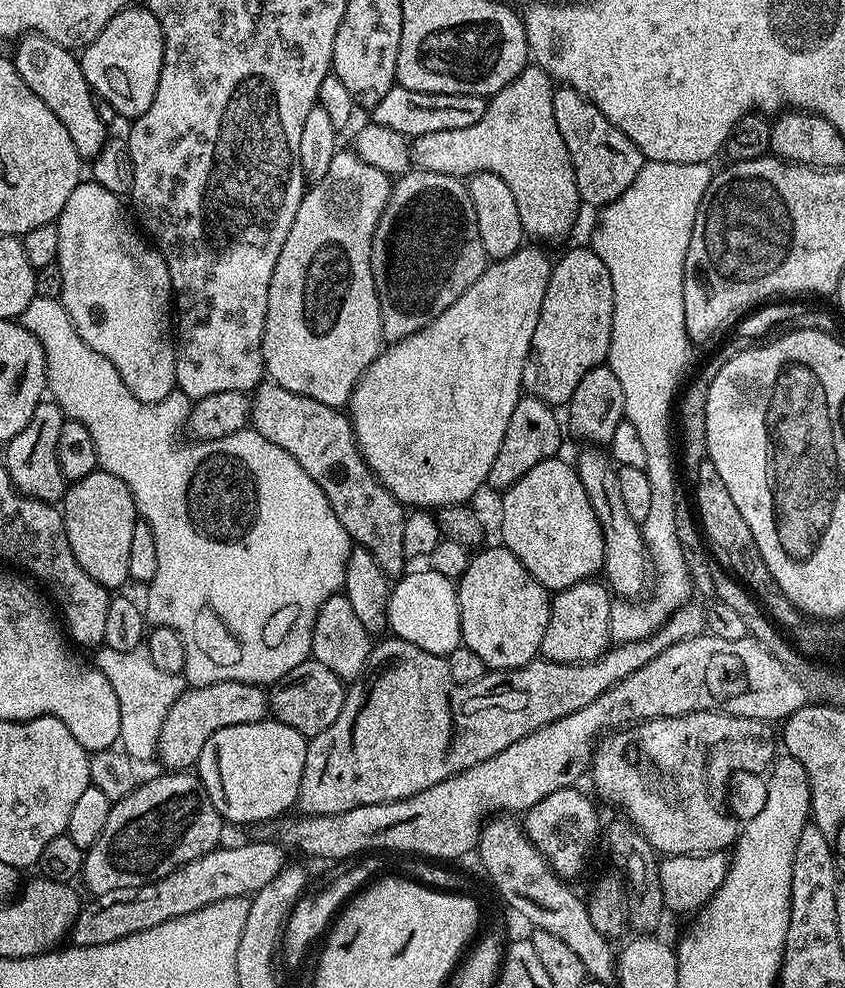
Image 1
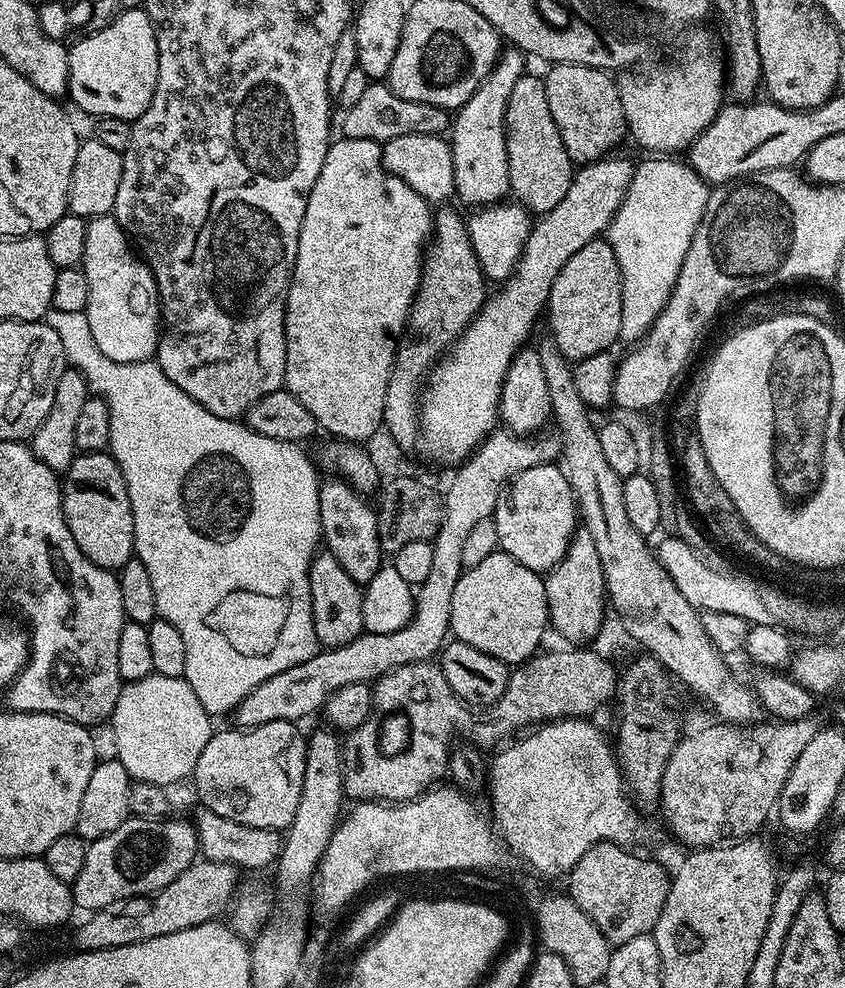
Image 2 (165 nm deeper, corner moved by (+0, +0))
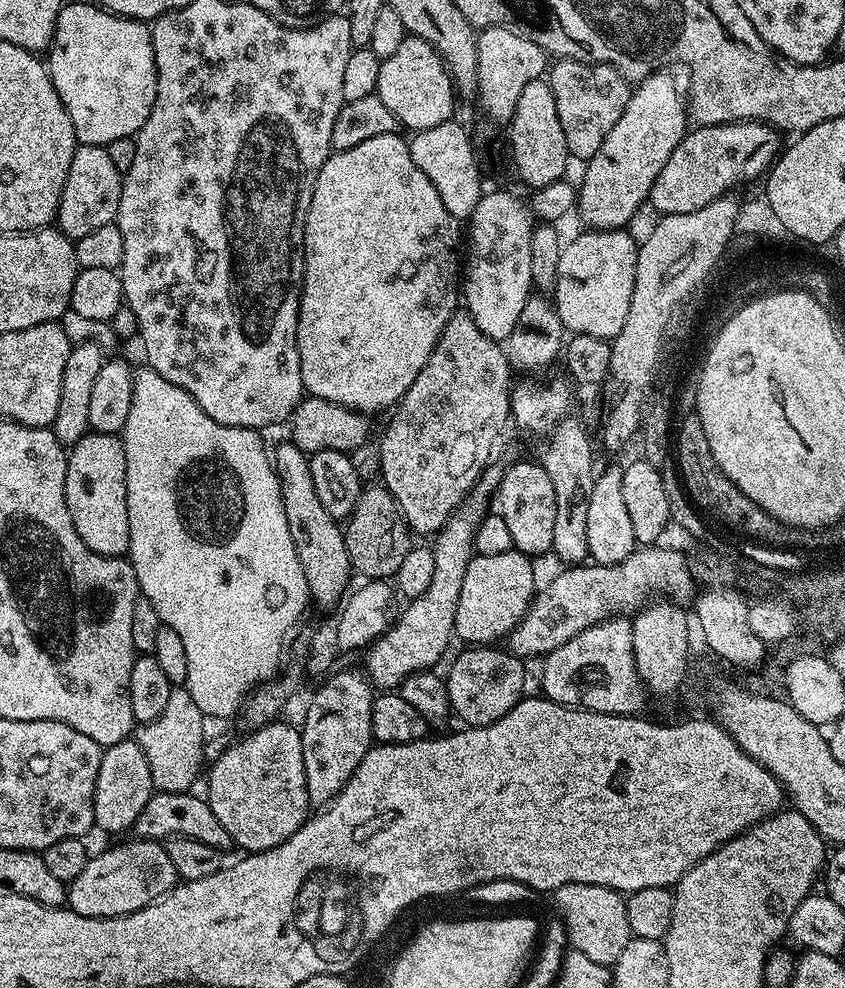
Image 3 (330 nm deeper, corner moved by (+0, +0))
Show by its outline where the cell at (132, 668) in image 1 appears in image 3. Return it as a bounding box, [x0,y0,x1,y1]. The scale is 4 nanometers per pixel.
[136,687,206,793]

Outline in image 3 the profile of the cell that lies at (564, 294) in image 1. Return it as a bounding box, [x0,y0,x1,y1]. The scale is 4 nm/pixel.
[554,228,637,342]

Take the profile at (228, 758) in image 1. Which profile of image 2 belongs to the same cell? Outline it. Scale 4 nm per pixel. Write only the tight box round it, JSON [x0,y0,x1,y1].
[194,720,308,829]

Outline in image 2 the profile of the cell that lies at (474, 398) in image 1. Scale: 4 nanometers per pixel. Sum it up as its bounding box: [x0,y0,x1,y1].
[418,154,634,466]

